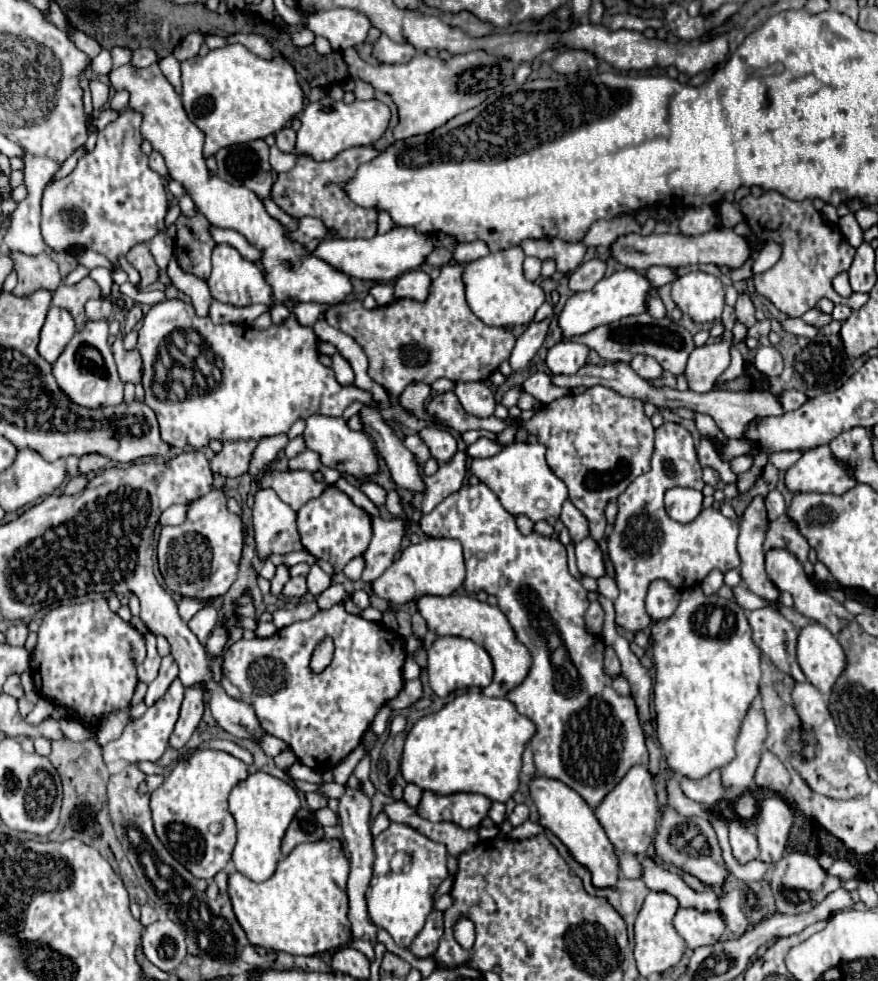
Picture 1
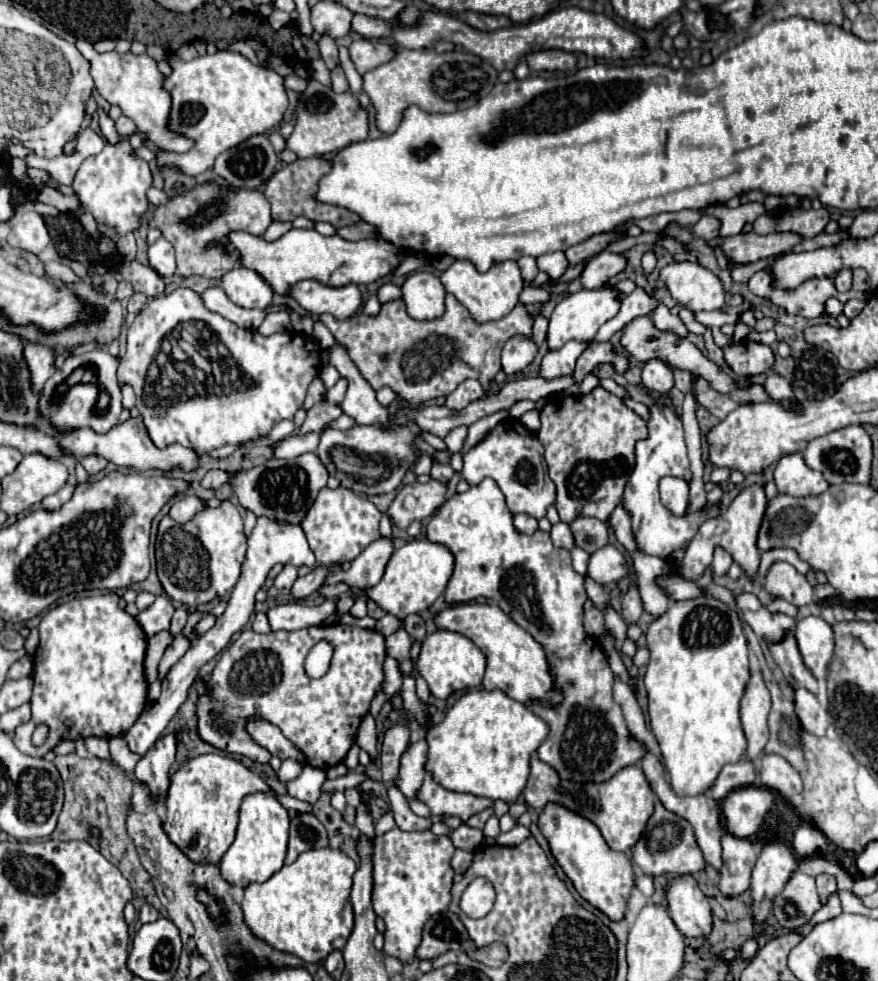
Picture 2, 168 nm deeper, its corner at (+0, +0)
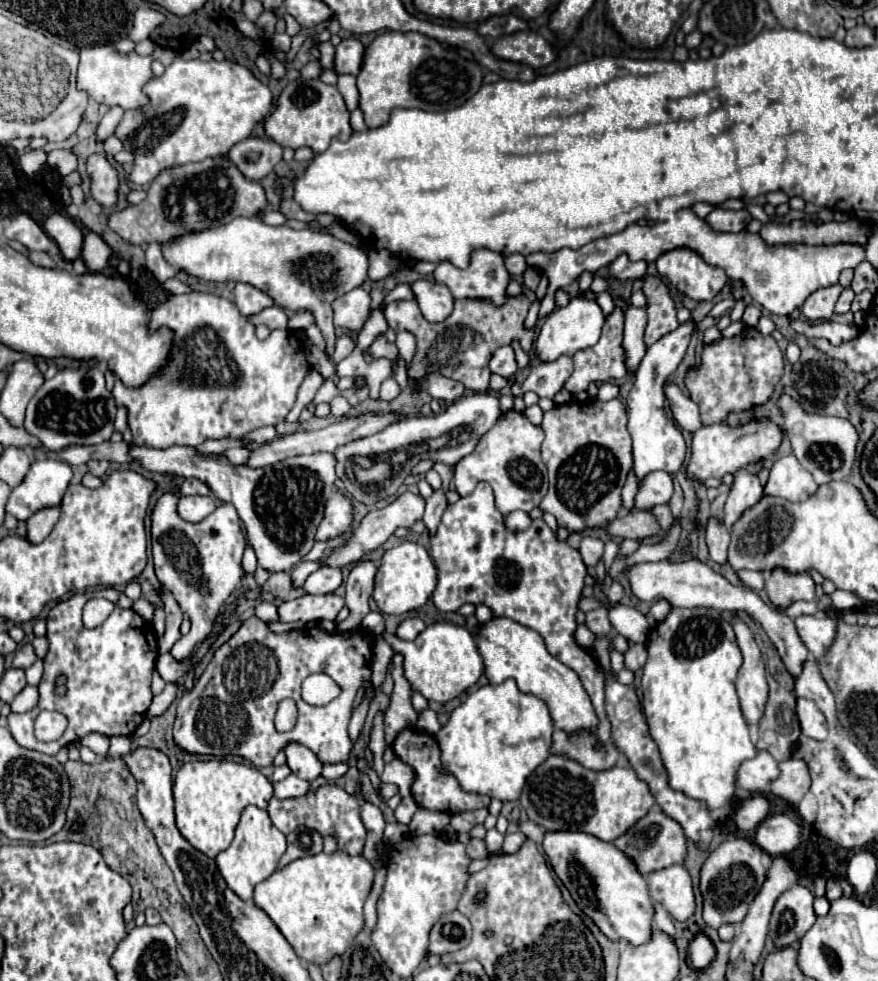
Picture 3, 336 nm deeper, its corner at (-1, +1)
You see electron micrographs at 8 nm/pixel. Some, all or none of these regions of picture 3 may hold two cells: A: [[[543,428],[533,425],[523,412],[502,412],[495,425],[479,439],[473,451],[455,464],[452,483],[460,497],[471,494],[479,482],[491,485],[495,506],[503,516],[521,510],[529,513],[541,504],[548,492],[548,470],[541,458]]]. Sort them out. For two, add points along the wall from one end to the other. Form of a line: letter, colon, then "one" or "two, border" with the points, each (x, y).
A: one

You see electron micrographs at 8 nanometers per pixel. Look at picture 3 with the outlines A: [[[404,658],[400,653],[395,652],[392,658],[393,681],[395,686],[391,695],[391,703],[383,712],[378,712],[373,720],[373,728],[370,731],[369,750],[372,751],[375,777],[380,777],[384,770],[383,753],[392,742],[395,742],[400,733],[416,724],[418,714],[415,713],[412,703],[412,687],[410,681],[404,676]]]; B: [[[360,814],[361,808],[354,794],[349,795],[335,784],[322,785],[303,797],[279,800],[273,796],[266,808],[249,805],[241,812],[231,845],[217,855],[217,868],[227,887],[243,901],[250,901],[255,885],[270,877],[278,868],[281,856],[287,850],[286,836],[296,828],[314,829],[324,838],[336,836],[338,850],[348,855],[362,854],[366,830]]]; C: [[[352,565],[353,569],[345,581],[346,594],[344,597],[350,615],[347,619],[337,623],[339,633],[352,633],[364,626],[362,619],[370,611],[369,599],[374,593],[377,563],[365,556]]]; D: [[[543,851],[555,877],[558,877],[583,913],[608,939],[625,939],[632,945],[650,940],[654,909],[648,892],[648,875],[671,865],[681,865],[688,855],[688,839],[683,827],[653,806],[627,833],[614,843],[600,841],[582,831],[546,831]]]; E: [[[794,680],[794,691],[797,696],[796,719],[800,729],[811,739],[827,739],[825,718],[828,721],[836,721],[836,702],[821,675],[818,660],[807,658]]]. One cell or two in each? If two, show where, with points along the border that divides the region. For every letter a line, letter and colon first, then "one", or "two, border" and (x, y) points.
A: two, border (383, 711), (381, 726), (383, 738), (388, 745)
B: two, border (266, 808), (265, 810), (270, 821), (286, 835)
C: one
D: two, border (612, 844), (620, 848), (631, 859), (636, 869), (646, 879)
E: two, border (797, 698), (799, 696), (809, 698), (825, 717)

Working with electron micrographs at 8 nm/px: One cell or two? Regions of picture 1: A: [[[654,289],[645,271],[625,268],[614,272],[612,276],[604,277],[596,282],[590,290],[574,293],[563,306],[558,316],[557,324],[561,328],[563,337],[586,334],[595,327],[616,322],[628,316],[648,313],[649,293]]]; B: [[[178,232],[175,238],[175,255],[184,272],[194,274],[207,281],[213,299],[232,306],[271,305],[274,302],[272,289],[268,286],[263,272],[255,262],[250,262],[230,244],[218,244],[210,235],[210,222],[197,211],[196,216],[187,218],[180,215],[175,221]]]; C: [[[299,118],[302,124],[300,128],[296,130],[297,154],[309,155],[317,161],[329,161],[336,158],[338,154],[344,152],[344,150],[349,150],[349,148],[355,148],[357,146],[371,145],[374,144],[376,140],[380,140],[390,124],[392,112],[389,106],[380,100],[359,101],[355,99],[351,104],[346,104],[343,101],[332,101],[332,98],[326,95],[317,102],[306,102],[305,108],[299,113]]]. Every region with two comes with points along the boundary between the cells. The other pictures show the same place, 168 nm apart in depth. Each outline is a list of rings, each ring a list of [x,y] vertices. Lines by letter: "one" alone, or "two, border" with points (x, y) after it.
A: one
B: two, border (216, 245), (211, 253), (210, 273), (207, 280)
C: one

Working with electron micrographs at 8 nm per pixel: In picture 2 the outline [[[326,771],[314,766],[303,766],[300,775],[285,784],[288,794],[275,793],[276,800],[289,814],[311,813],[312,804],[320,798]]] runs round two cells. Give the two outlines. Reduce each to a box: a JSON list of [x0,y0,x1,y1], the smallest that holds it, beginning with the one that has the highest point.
[[285,766,326,804],[275,793,312,814]]

